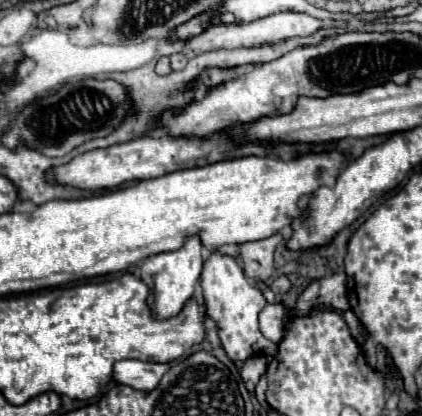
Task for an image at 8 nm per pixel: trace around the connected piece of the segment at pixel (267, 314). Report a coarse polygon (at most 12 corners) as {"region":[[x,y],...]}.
{"region":[[267,304],[259,314],[265,338],[283,338],[283,304]]}

